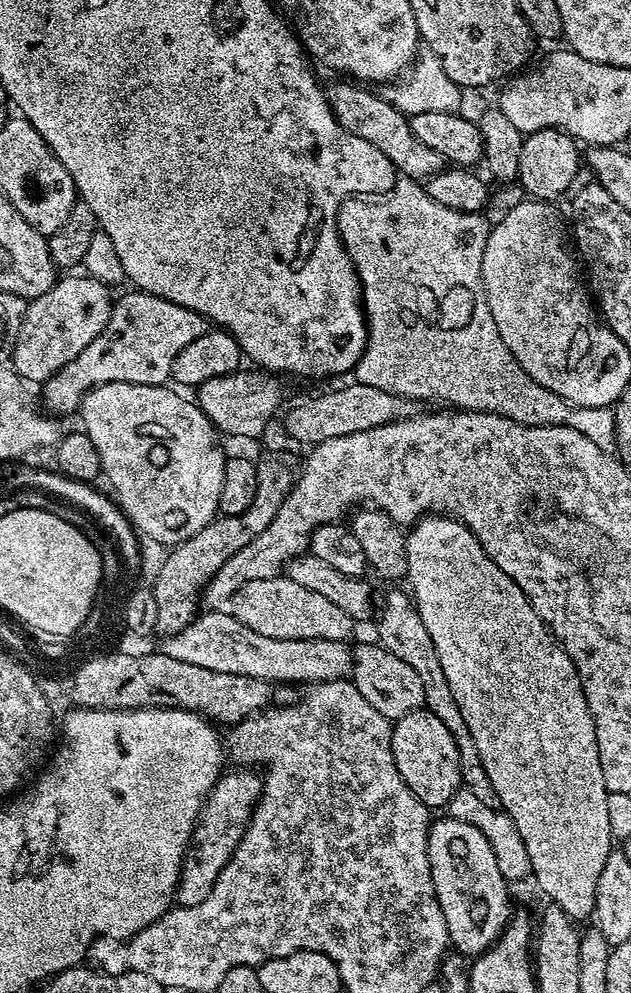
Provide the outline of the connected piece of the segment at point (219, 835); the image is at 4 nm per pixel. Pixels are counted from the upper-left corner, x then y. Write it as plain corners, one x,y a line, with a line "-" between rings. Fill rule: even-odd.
252,770
236,771
240,772
230,772
226,776
224,774
217,779
216,784
209,790
208,796
204,799
204,804
201,805
200,812
196,815
196,825
192,829
190,839
191,847
194,850
196,847
196,856
189,855
187,859
185,859
179,870
179,879
176,882
176,889
174,891
175,903
181,908
185,908
186,906
198,906
198,902
202,902
202,898
206,898
206,894
212,889
212,884
216,881
218,874
222,872
226,862
232,857
237,842
240,841
245,826
248,824
248,819
252,814
253,807
260,798
260,790
262,787
261,777

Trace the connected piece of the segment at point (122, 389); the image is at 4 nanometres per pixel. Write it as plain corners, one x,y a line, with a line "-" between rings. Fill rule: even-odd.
114,382
103,384
97,388
92,388
84,396
84,400
79,406
78,417
82,423
82,431
88,435
90,442
94,444
96,457
100,459
100,471
103,479
108,479
108,484
112,487
111,495
114,497
114,504
121,508
123,519
135,529
137,533
145,540
153,540
156,544
168,544
167,546
175,546
181,544
183,540
189,540
194,534
198,534
198,530
202,530
202,526
206,526
215,520
220,511
220,494
222,490
222,474
224,473
225,453
220,453
220,448
216,445
217,437
214,435
212,423
206,418
203,410
198,407
191,399
183,400
179,396
179,391
173,390
168,386
155,384
154,386
138,386
137,384
126,384
124,382

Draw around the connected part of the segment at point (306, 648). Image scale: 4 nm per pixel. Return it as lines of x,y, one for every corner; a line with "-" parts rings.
208,610
180,632
163,641
162,652
178,662
200,666
219,674
245,675
246,678
277,684
330,684
349,675
352,656
342,640
274,640
262,638
243,628
224,610

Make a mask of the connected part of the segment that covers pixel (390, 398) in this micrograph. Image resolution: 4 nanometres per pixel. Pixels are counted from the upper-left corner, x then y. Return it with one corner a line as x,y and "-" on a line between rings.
349,382
345,388
336,388
333,392
324,392
321,396
312,396
301,402
297,408
288,412
284,428
292,440
300,444
315,446
330,442
330,438
346,438
346,434
358,434
362,430
374,430
374,426
386,426
399,420
409,420
417,415
417,401
407,400
394,394
386,394
374,386

